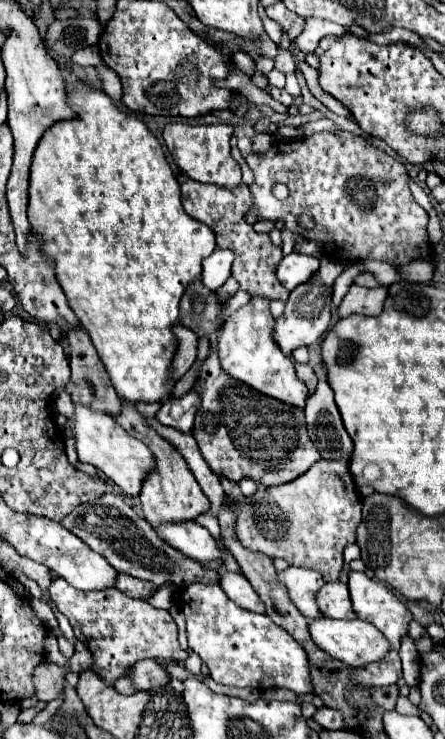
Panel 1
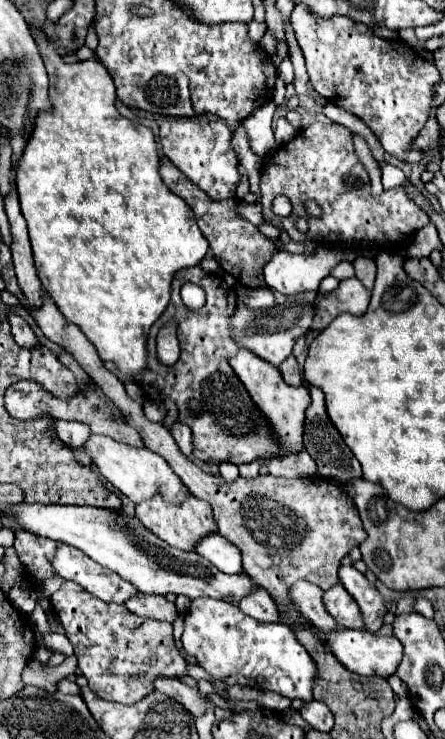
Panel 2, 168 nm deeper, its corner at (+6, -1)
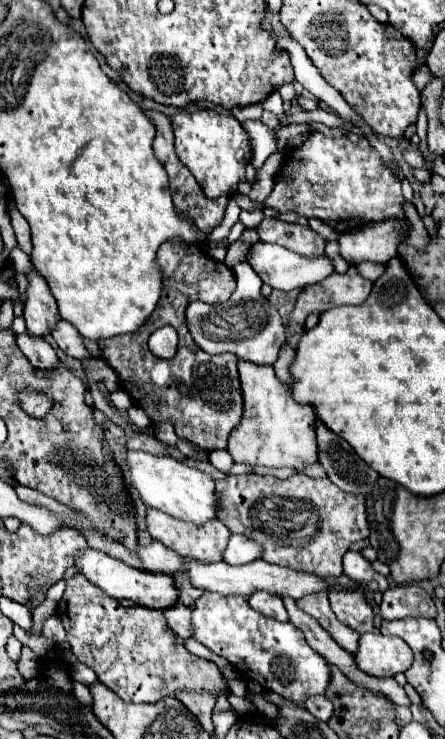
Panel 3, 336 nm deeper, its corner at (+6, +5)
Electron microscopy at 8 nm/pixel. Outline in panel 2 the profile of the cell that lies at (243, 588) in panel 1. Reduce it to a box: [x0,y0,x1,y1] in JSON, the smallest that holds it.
[237,584,279,622]

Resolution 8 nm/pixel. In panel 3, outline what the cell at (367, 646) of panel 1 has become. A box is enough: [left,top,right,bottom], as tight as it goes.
[355,632,413,676]

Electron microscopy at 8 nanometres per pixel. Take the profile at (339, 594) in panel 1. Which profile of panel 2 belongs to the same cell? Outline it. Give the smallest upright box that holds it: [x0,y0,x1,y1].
[323,584,365,628]

